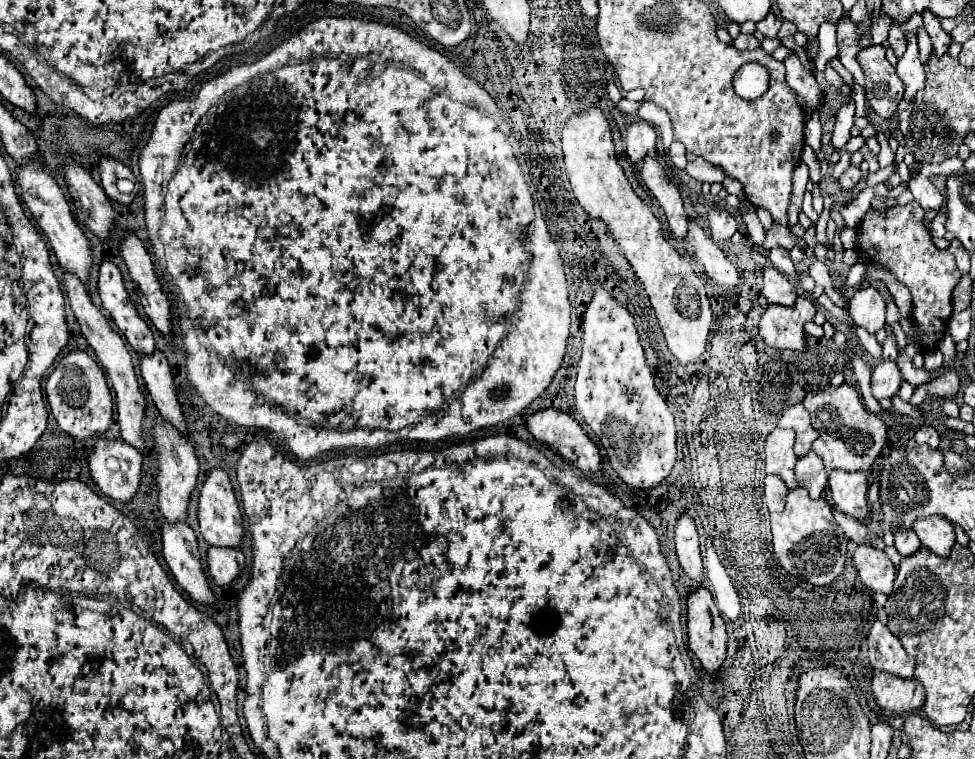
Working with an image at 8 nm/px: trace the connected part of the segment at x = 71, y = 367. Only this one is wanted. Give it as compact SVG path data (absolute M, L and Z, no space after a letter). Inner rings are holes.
M74 350L58 362L46 382L46 398L60 430L80 442L102 436L112 424L112 394L106 386L106 376L100 364L86 352Z

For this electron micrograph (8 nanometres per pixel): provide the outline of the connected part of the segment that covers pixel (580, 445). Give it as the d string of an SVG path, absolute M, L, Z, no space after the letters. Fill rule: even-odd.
M548 408L534 412L526 418L528 432L538 440L548 444L550 448L570 448L580 454L580 464L572 464L582 472L600 470L600 454L596 444L588 438L582 426L566 412Z

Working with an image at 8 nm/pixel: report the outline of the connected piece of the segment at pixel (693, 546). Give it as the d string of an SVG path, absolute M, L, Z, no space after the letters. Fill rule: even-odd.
M680 516L676 524L676 556L680 560L682 570L690 580L694 580L694 586L702 586L706 580L704 576L704 566L702 566L702 556L698 548L698 534L696 526L690 516Z

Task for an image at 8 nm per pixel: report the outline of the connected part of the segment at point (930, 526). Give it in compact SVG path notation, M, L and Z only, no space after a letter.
M930 516L930 518L918 520L914 532L920 538L920 542L936 556L942 556L942 558L950 556L950 550L956 542L952 524L948 524L946 520L940 520L938 516Z

